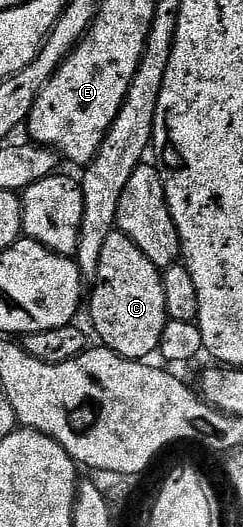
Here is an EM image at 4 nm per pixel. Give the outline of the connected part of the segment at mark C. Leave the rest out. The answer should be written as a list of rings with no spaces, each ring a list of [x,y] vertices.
[[[116,229],[101,248],[99,267],[93,272],[93,279],[95,279],[95,288],[92,291],[90,288],[89,303],[91,299],[91,323],[99,334],[98,342],[126,359],[143,361],[151,357],[147,355],[154,356],[158,352],[163,331],[169,322],[167,288],[160,268],[156,267],[153,261],[149,261],[149,257],[145,257],[145,253],[128,235]]]

